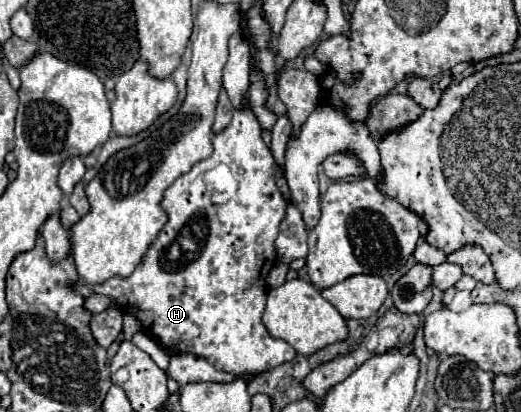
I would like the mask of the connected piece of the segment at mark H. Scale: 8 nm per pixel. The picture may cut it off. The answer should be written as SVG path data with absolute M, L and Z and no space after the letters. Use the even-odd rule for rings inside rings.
M251 108L235 110L231 124L213 134L213 154L195 162L187 174L165 190L161 206L167 212L167 224L151 242L135 272L127 278L111 278L95 286L93 292L115 298L117 306L133 314L145 334L157 338L159 346L169 354L191 352L203 356L221 372L255 376L293 360L297 352L285 340L273 338L261 320L267 300L265 278L277 258L273 242L285 216L285 200L277 188L273 164L273 154L261 138L261 128ZM173 250L181 250L181 254L173 258Z

